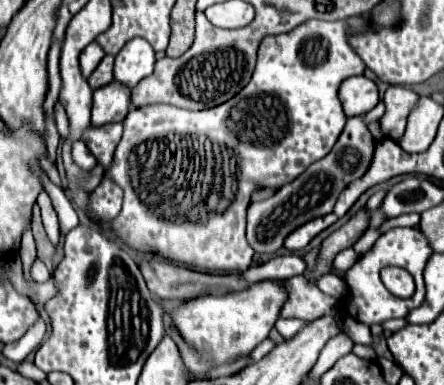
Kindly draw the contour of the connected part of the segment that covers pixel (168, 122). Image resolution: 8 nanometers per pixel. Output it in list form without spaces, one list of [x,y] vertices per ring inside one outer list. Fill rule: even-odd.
[[[352,16],[352,18],[336,20],[336,22],[308,20],[308,22],[302,22],[300,26],[296,26],[294,30],[290,30],[290,32],[286,32],[286,34],[266,36],[266,38],[260,42],[260,48],[258,48],[258,64],[256,64],[256,70],[254,70],[254,74],[252,74],[252,80],[250,80],[232,100],[228,100],[228,102],[224,102],[224,104],[220,104],[220,106],[214,106],[214,108],[210,108],[210,110],[190,112],[190,110],[180,110],[180,108],[164,106],[164,104],[152,104],[152,106],[144,106],[144,108],[134,108],[134,110],[130,110],[128,116],[124,118],[124,122],[122,122],[122,124],[124,124],[124,134],[122,134],[120,144],[116,146],[114,160],[112,160],[110,168],[104,172],[104,176],[108,176],[114,184],[118,184],[118,186],[124,190],[122,212],[120,212],[120,216],[115,220],[102,225],[104,231],[116,234],[128,248],[132,248],[132,250],[136,250],[136,252],[156,254],[156,256],[162,256],[164,260],[170,260],[170,262],[180,264],[180,266],[184,264],[186,268],[192,268],[192,270],[198,270],[198,272],[208,272],[208,274],[232,274],[232,272],[244,272],[244,270],[248,270],[250,264],[252,264],[254,250],[248,246],[244,230],[246,230],[246,210],[248,210],[248,206],[250,206],[252,194],[254,194],[256,190],[260,190],[260,188],[278,190],[278,188],[282,188],[284,184],[288,184],[288,182],[292,182],[294,178],[298,178],[298,174],[304,172],[312,162],[324,158],[324,156],[332,150],[334,142],[338,140],[338,136],[340,136],[340,132],[342,132],[342,128],[344,128],[346,124],[347,117],[344,112],[342,112],[342,106],[340,106],[340,100],[338,100],[338,86],[342,84],[342,80],[346,80],[346,78],[350,78],[350,76],[360,76],[360,74],[364,74],[364,70],[366,70],[364,60],[352,50],[350,42],[348,42],[348,30],[350,30],[350,26],[366,26],[366,20],[364,20],[362,16],[358,16],[358,18]],[[232,112],[242,112],[242,140],[240,140],[240,136],[232,134],[230,128],[228,128],[228,120],[230,120]],[[190,134],[208,138],[208,140],[212,142],[212,150],[214,150],[212,154],[214,154],[216,166],[220,164],[218,168],[214,168],[214,170],[218,170],[218,172],[210,174],[210,176],[212,176],[210,182],[214,182],[214,190],[210,188],[210,182],[208,182],[208,194],[204,194],[202,188],[198,186],[198,184],[200,184],[200,180],[198,180],[198,178],[200,178],[200,172],[202,172],[202,176],[206,176],[206,166],[202,164],[204,158],[202,158],[200,152],[198,152],[198,146],[204,146],[204,142],[196,142],[196,138],[188,138]],[[230,160],[234,160],[234,184],[232,184],[232,182],[228,184],[228,180],[232,180],[232,178],[224,178],[224,170],[228,170],[228,162],[230,162]],[[210,192],[218,192],[218,198],[216,198],[218,204],[216,204],[216,206],[206,206]]]

